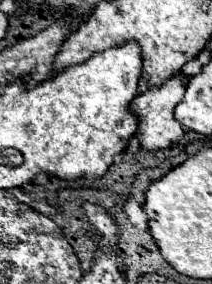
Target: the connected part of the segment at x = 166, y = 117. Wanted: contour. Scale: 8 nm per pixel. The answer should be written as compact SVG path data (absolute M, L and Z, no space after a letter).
M180 71L180 73L174 73L170 75L162 85L158 87L148 87L144 89L142 93L138 93L132 101L132 111L138 113L140 117L140 123L138 123L138 139L140 143L148 149L148 151L156 151L156 149L164 149L164 147L172 147L184 133L182 125L176 121L174 117L174 109L176 105L182 101L184 97L184 85L182 85L182 79L186 79L186 75Z

